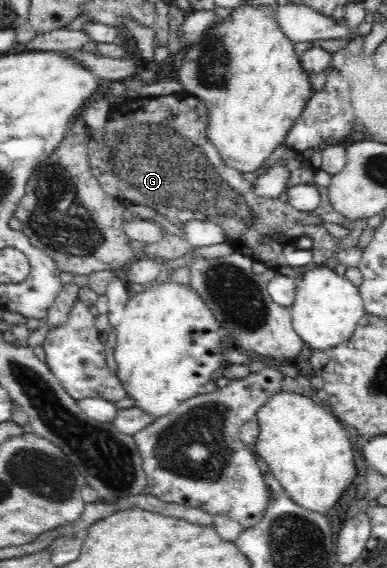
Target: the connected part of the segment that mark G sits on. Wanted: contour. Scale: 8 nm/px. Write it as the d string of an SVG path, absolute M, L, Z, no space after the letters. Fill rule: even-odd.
M187 92L163 95L163 97L139 98L129 100L120 106L112 106L106 123L104 140L95 142L91 139L89 143L88 157L92 175L98 179L105 193L117 199L123 199L126 203L151 207L178 228L181 227L181 223L191 221L191 219L212 221L221 226L226 242L234 252L242 253L255 261L263 261L269 268L277 269L283 265L288 265L283 256L283 248L287 243L290 243L296 237L301 237L301 235L310 235L313 239L313 257L315 257L307 265L299 267L298 270L301 274L309 271L309 269L315 269L319 265L324 265L323 263L329 257L336 257L339 252L359 243L361 234L368 228L367 218L347 219L338 211L335 211L328 196L327 186L321 186L321 207L317 211L313 211L313 215L321 217L324 225L304 223L306 217L310 216L310 212L297 211L288 202L287 193L290 187L311 185L319 189L319 185L315 182L317 170L302 152L295 151L281 143L273 149L270 157L265 159L265 162L255 172L241 174L239 171L225 166L220 151L208 138L208 114L209 110L207 110L205 102ZM275 165L285 167L290 174L283 193L280 193L277 199L255 196L251 192L251 185L257 180L257 177L264 175ZM327 223L338 223L343 227L348 227L350 236L342 239L342 241L335 240L326 230L325 224ZM263 235L280 235L283 239L271 244L261 244L259 238Z

